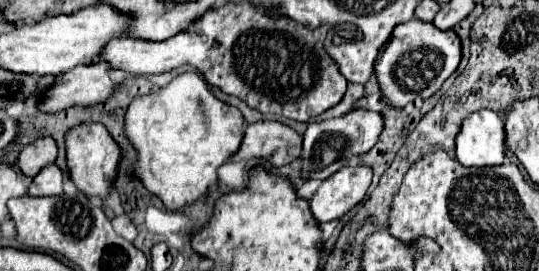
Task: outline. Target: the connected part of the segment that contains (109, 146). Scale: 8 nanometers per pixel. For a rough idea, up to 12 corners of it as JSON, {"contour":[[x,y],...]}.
{"contour":[[100,123],[66,133],[70,179],[88,197],[112,189],[120,149]]}

